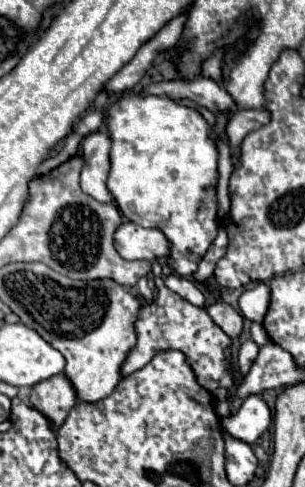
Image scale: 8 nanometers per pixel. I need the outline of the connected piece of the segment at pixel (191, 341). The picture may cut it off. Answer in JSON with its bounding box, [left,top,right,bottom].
[122,278,234,392]

